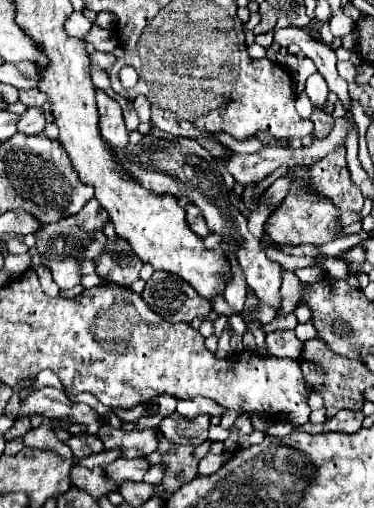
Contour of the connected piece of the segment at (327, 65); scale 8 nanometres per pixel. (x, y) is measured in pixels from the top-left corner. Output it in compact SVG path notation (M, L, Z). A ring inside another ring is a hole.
M286 27L286 29L276 29L274 31L274 41L278 41L282 47L288 47L290 43L296 43L302 53L314 61L316 69L322 73L322 77L326 79L328 83L328 89L332 93L338 95L338 99L342 101L344 109L346 109L346 115L344 117L350 117L350 121L354 123L352 119L352 107L350 107L350 95L348 95L348 83L344 79L338 77L336 73L336 55L334 51L326 45L326 43L320 43L320 41L314 41L304 29L294 29L294 27Z

